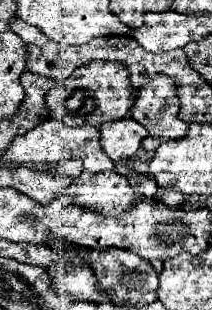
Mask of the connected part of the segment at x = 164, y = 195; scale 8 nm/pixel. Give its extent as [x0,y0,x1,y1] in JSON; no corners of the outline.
[157,188,185,208]

